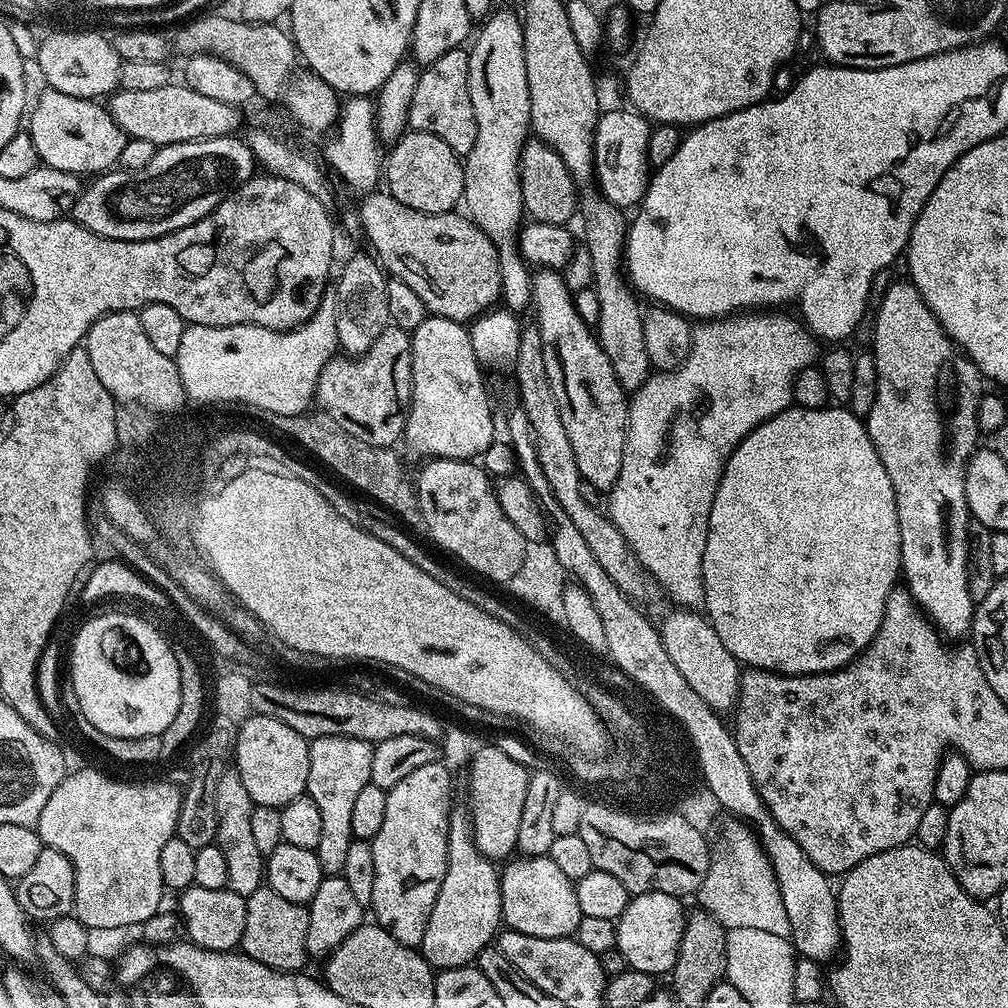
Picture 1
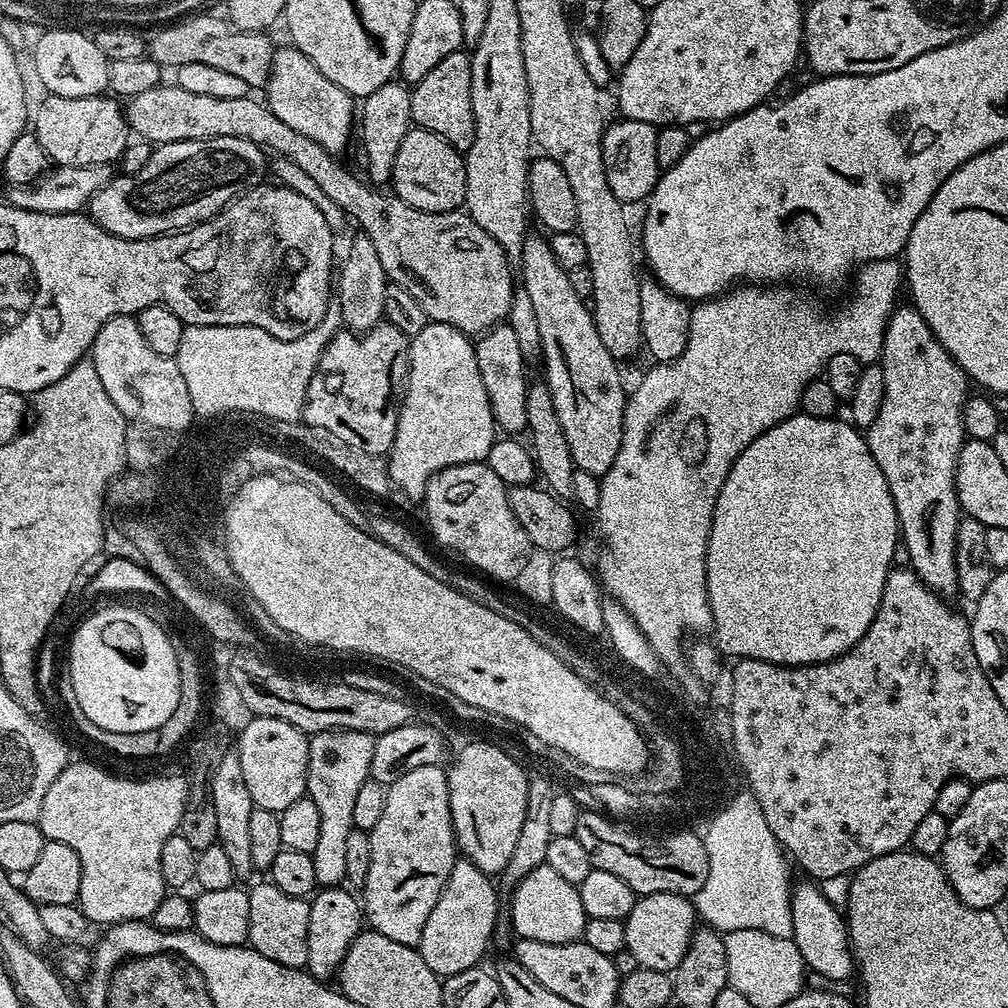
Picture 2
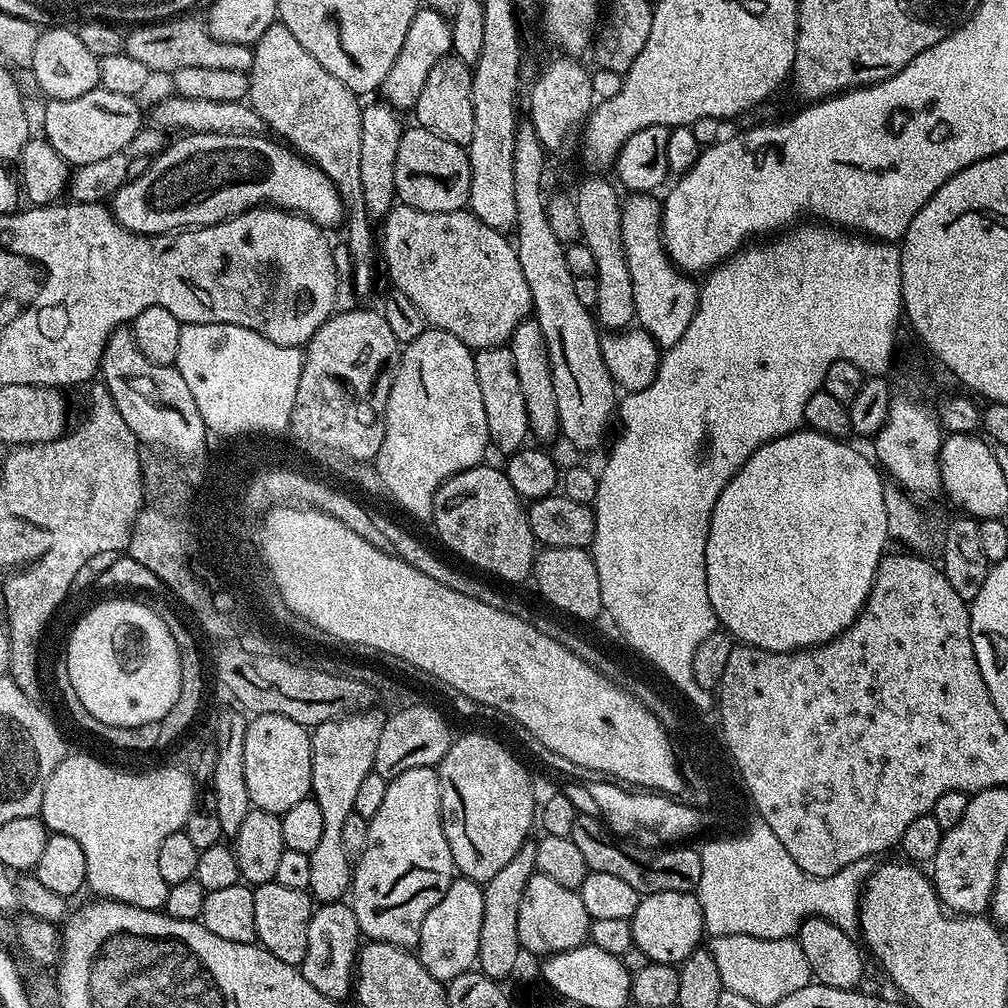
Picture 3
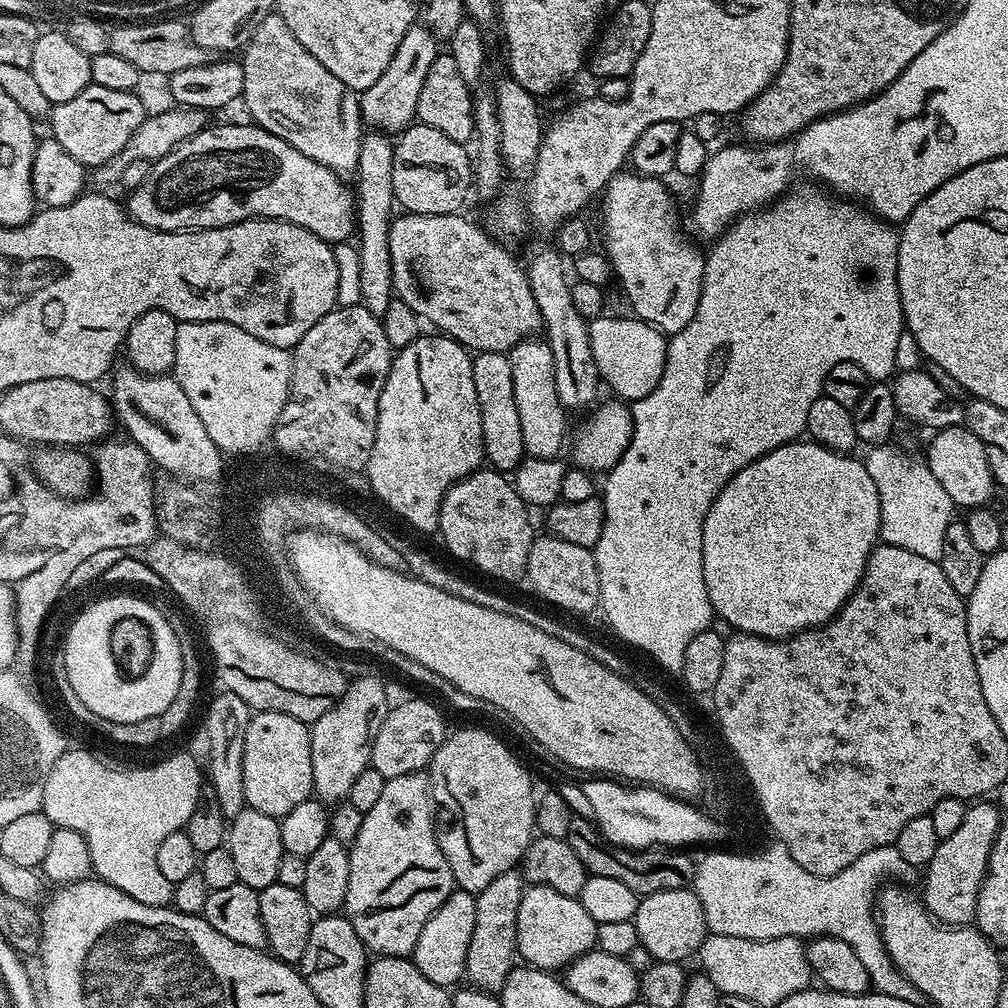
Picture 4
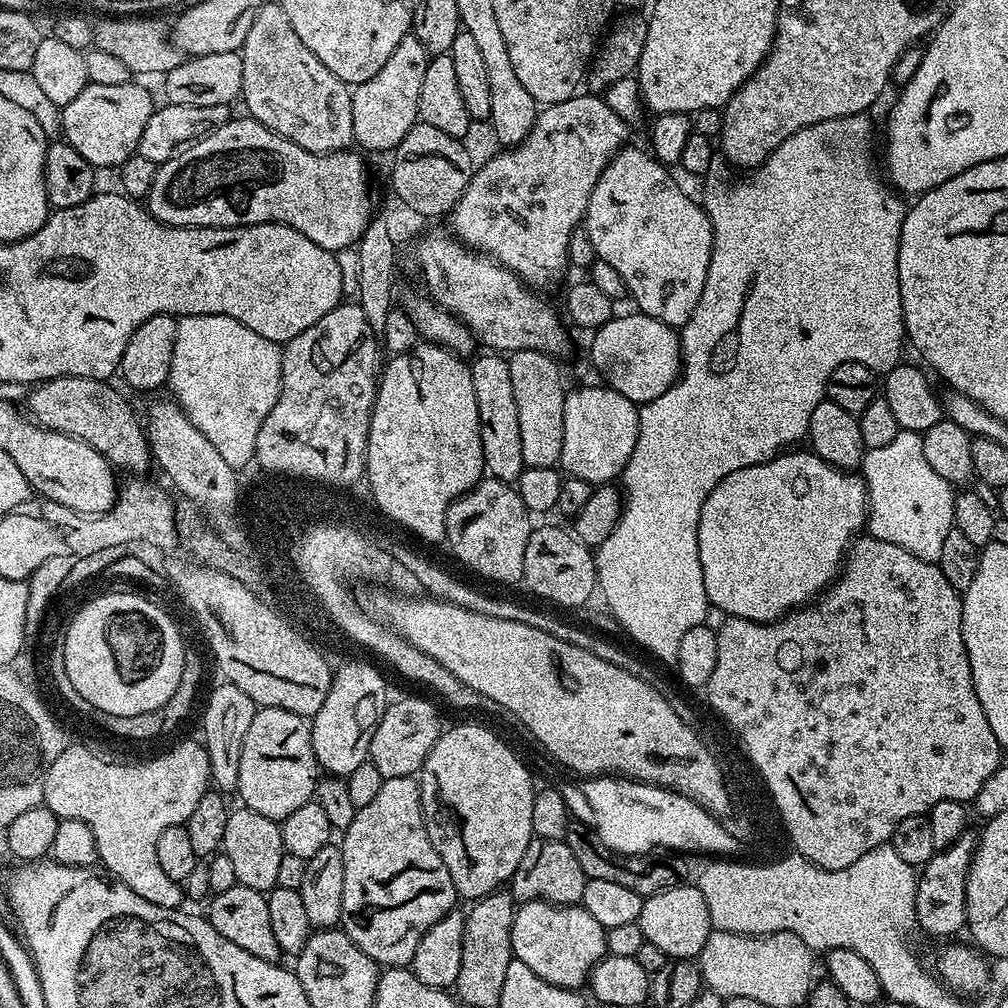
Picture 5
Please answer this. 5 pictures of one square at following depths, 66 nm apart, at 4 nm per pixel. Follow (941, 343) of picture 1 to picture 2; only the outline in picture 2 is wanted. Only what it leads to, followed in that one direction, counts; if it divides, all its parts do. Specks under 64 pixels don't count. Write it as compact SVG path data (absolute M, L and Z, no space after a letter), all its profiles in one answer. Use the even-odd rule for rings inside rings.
M911 306L897 307L884 331L882 356L878 361L886 378L886 394L878 418L866 430L868 453L878 462L886 486L894 498L896 516L900 520L902 548L908 551L907 563L916 577L933 592L956 592L954 550L958 522L962 515L956 497L956 462L966 439L963 424L964 405L970 397L970 381L958 362L941 346L940 340L926 326L922 314Z

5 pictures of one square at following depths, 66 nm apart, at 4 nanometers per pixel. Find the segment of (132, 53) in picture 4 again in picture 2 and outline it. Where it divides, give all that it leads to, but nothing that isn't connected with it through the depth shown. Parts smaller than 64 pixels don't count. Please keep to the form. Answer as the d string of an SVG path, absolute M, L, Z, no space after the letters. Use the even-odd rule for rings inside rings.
M192 14L183 22L172 22L161 27L161 32L154 33L152 40L150 36L147 41L147 55L165 69L175 70L187 64L214 66L214 70L222 70L225 74L234 74L234 78L242 78L249 89L263 89L268 82L274 51L274 43L272 44L268 34L243 32L240 28L233 27L227 19L200 15Z

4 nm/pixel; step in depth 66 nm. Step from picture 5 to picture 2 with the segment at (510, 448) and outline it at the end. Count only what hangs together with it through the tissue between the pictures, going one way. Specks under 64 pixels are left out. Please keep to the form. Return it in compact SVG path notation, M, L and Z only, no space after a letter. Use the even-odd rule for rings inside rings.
M506 322L497 324L495 328L483 333L475 341L475 345L478 374L482 374L482 386L486 386L486 394L492 407L492 416L496 420L497 429L504 434L523 433L528 426L526 394L530 380L529 377L524 377L526 361L522 350L518 347L518 338L515 337L514 330Z

